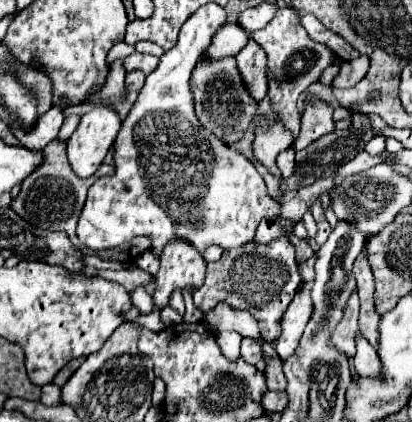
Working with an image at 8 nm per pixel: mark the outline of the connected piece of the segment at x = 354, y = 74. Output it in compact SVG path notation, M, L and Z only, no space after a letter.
M359 56L357 60L349 60L349 62L341 64L339 74L331 82L331 88L351 88L357 84L357 80L361 80L367 74L367 70L369 70L367 56Z

